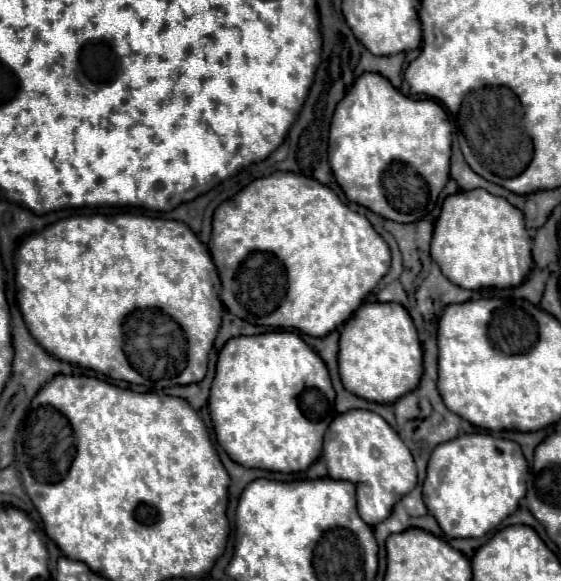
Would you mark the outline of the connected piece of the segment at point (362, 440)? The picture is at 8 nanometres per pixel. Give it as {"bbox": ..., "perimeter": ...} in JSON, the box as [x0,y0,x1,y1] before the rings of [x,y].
{"bbox":[323,410,417,526],"perimeter":[[[349,410],[329,424],[323,458],[329,468],[329,478],[357,484],[357,510],[369,526],[383,522],[395,502],[417,486],[417,466],[409,448],[379,414],[369,410]]]}

